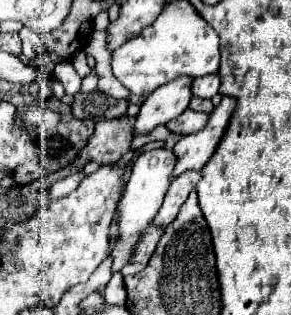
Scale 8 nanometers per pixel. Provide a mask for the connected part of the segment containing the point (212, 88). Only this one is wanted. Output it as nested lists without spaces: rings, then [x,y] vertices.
[[[201,76],[199,80],[193,80],[193,94],[199,98],[213,98],[219,92],[219,76]]]

